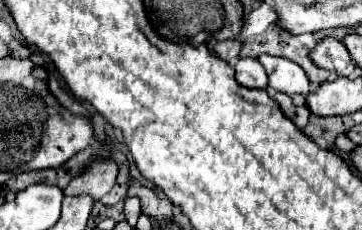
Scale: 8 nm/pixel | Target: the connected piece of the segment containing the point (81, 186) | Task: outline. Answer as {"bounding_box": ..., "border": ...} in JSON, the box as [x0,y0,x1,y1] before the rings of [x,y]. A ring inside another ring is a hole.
{"bounding_box":[63,158,119,198],"border":[[[99,158],[99,160],[93,160],[87,170],[73,178],[73,182],[67,184],[67,188],[63,190],[65,194],[93,194],[93,198],[103,198],[117,182],[117,174],[119,174],[119,168],[115,162],[107,160],[107,158]]]}

